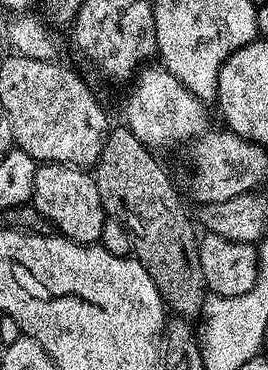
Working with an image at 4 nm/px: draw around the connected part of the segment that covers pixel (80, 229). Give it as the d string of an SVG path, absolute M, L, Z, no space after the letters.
M43 163L36 168L31 201L35 210L51 222L58 236L66 237L79 245L94 245L98 242L107 212L103 210L101 195L97 195L97 183L90 172L70 165Z

